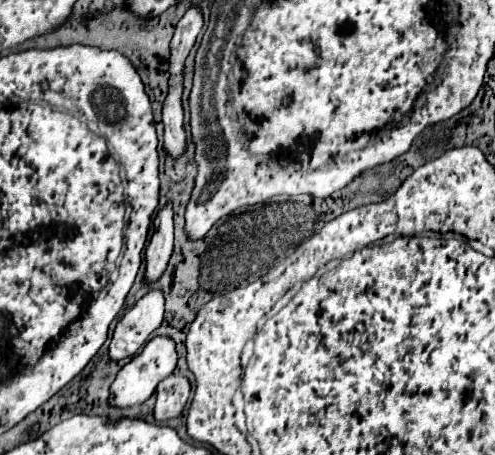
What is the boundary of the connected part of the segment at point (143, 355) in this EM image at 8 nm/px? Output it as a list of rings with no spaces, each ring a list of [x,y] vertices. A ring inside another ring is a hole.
[[[155,336],[151,338],[145,348],[131,358],[131,362],[127,362],[115,382],[111,384],[111,406],[119,406],[119,408],[125,408],[125,406],[135,406],[135,404],[143,404],[157,388],[157,384],[161,380],[165,380],[167,376],[173,374],[173,370],[177,368],[177,350],[175,350],[175,340],[169,338],[169,336]]]

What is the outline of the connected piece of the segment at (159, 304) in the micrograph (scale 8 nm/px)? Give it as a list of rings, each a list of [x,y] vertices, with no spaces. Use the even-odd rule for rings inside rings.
[[[149,290],[141,300],[137,300],[137,304],[117,322],[109,356],[113,360],[133,356],[161,324],[163,310],[165,298],[161,290]]]

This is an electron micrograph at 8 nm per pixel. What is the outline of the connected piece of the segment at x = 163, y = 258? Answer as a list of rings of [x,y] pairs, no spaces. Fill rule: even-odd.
[[[171,202],[161,206],[153,218],[153,236],[147,246],[147,282],[157,280],[173,252],[173,208]]]

